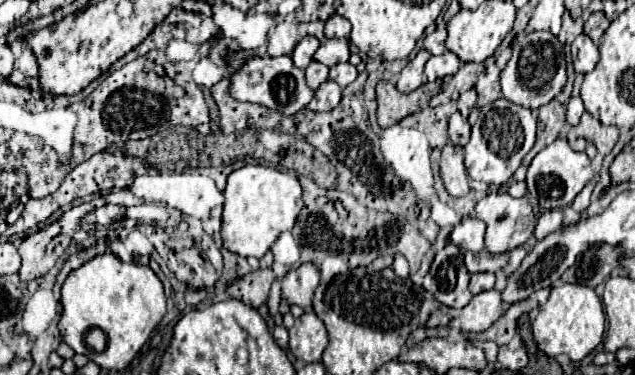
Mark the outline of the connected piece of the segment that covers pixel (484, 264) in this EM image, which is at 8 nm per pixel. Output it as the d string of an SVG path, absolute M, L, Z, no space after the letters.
M484 250L481 253L466 252L463 255L463 263L466 264L471 274L492 272L497 276L497 285L494 286L494 289L498 291L506 288L507 279L503 269L508 264L508 260L510 260L510 252L504 252L502 256L494 256Z

